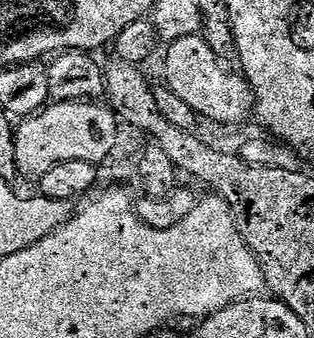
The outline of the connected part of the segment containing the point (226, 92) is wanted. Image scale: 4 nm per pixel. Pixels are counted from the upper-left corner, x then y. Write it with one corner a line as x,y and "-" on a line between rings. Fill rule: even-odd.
199,36
184,37
180,41
169,44
166,50
166,79
165,86
169,87
172,93
176,93
176,97
180,97
180,101
188,101
188,105
192,105
192,109
203,120
211,119
214,123
242,123
247,118
251,118
254,110
254,94
250,88
249,81
245,75
237,70
229,71
227,64
220,57
216,57
216,53
212,53
212,49
208,49
208,45

